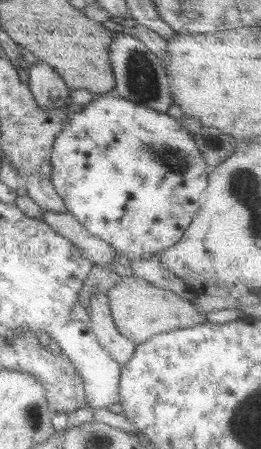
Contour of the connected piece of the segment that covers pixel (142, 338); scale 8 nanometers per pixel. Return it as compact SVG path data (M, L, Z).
M136 275L121 277L121 282L113 286L106 295L110 300L111 316L117 330L137 345L143 344L153 335L191 328L207 321L206 313L201 312L195 304L189 303L171 290L157 288Z

